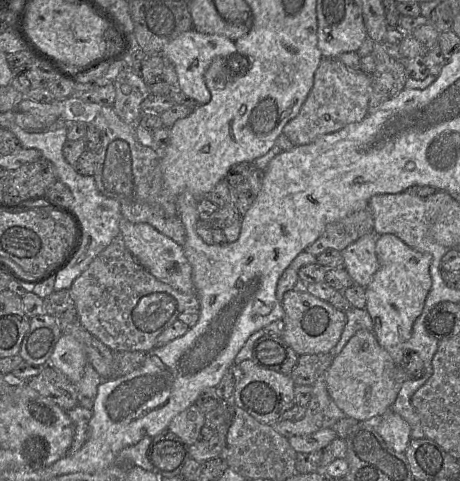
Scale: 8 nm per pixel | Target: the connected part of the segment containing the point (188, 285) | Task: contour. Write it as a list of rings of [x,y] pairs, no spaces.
[[[123,217],[119,223],[119,230],[125,247],[149,273],[161,282],[183,293],[195,293],[195,286],[192,280],[192,267],[180,244],[160,233],[149,224],[132,223]]]

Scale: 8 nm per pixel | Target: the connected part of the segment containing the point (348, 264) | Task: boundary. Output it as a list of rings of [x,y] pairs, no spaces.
[[[365,234],[341,251],[343,267],[355,284],[366,287],[379,269],[376,241],[380,235]]]

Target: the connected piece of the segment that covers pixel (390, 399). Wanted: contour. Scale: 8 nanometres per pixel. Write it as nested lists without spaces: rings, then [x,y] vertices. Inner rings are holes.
[[[365,329],[357,331],[351,337],[326,369],[330,397],[347,417],[360,422],[374,422],[391,410],[400,384],[407,378],[413,378],[412,374],[404,374],[402,365],[394,363],[390,354],[377,342],[373,331]]]

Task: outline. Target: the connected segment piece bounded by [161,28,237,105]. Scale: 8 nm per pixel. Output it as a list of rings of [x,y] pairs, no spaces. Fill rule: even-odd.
[[[192,28],[168,43],[161,54],[175,68],[178,76],[178,89],[199,105],[205,105],[211,100],[211,93],[204,80],[207,68],[215,58],[225,58],[234,55],[235,52],[237,52],[235,41],[222,35],[203,34]]]

